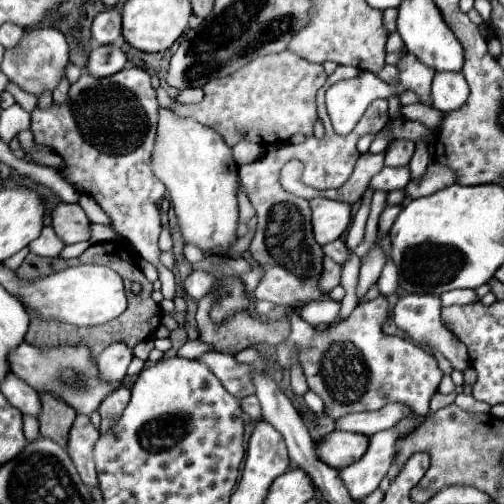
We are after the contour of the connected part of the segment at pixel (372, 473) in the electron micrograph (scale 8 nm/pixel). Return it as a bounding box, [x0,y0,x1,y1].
[340,417,422,501]

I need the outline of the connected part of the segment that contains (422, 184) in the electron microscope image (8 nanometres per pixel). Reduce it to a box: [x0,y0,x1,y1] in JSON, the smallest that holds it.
[406,161,454,199]

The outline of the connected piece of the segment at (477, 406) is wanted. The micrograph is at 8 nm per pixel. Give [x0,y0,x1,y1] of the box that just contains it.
[455,393,491,413]

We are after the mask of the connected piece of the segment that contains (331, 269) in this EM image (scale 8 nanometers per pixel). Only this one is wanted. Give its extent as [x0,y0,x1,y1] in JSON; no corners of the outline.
[318,257,340,293]

